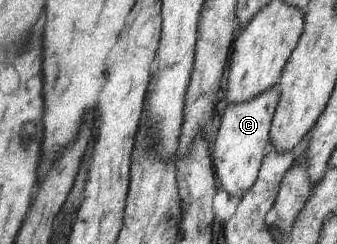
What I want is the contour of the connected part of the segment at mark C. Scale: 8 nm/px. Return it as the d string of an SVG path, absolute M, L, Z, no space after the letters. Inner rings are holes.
M276 86L265 90L263 94L247 100L247 102L241 102L241 104L228 104L225 107L223 115L216 119L219 127L216 131L215 141L213 142L213 166L215 167L217 187L223 189L229 197L241 198L255 182L260 168L260 162L263 160L263 156L268 151L269 146L269 128L272 120L272 116L275 110L275 106L278 100L278 91Z

